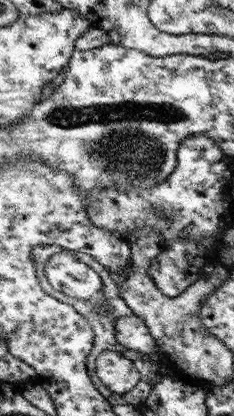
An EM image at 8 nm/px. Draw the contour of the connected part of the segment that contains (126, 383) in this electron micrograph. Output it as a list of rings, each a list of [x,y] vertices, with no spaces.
[[[105,351],[97,356],[96,372],[113,393],[124,396],[142,377],[128,358],[113,351]]]

